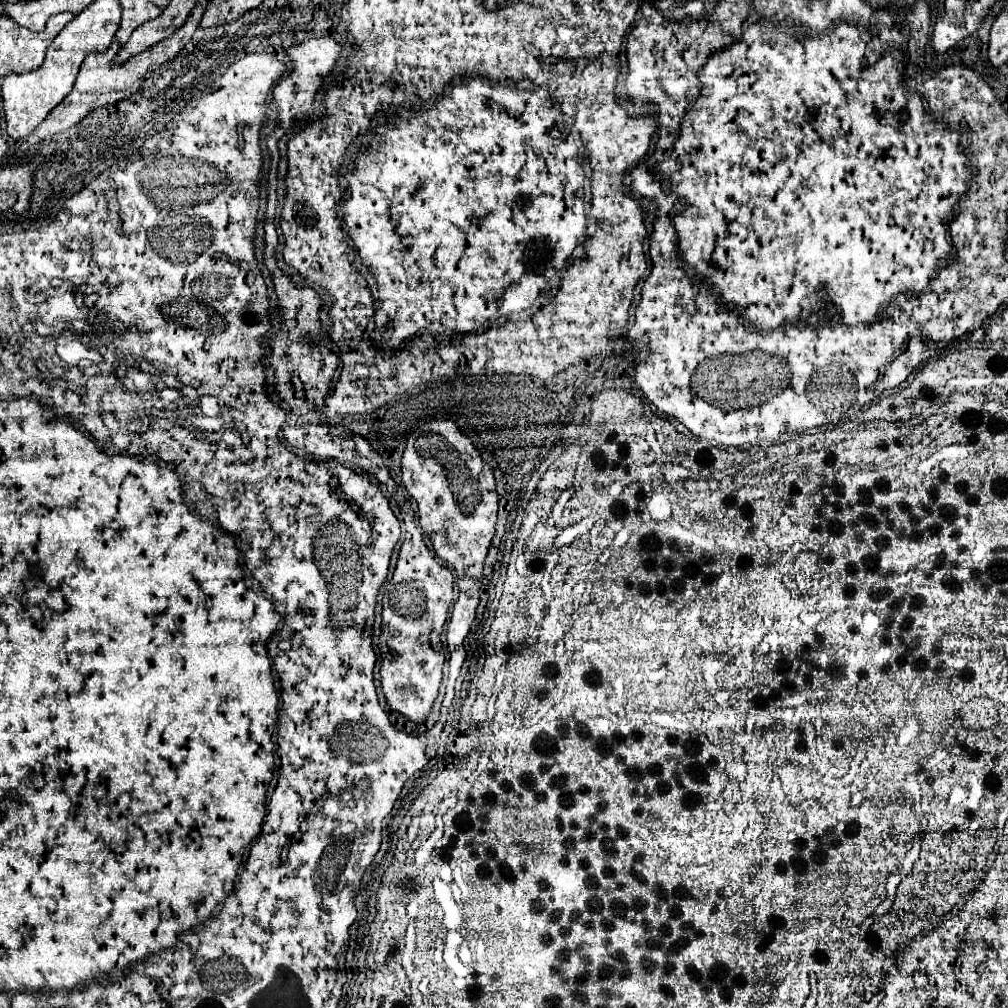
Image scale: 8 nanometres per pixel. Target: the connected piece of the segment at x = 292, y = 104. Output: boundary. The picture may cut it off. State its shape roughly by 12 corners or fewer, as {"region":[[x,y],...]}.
{"region":[[306,39],[286,51],[272,91],[280,119],[306,119],[340,45]]}

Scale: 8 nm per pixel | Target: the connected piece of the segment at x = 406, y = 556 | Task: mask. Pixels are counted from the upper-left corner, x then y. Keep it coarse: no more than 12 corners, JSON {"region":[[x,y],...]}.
{"region":[[408,525],[382,587],[388,707],[412,723],[438,697],[454,577]]}

